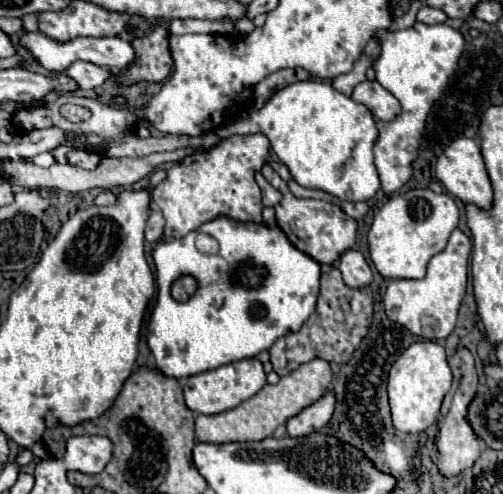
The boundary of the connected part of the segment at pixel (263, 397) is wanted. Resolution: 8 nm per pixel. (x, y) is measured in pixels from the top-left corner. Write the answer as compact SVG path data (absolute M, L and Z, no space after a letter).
M314 358L312 362L302 364L292 374L280 378L278 384L266 384L258 394L244 400L240 406L196 418L196 440L210 442L210 444L228 444L228 442L258 442L266 436L272 436L280 424L286 424L288 418L296 416L302 408L314 404L332 384L332 370L330 364L322 358Z

